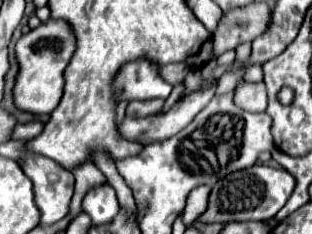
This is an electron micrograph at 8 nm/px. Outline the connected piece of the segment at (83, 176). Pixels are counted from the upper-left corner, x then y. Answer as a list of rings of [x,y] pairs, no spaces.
[[[90,162],[78,166],[74,170],[74,178],[76,178],[76,190],[74,190],[74,198],[72,198],[72,212],[70,214],[76,214],[80,212],[80,206],[82,206],[82,194],[88,192],[92,186],[100,186],[100,182],[106,182],[104,174],[100,170],[96,170],[96,166],[92,166]]]

